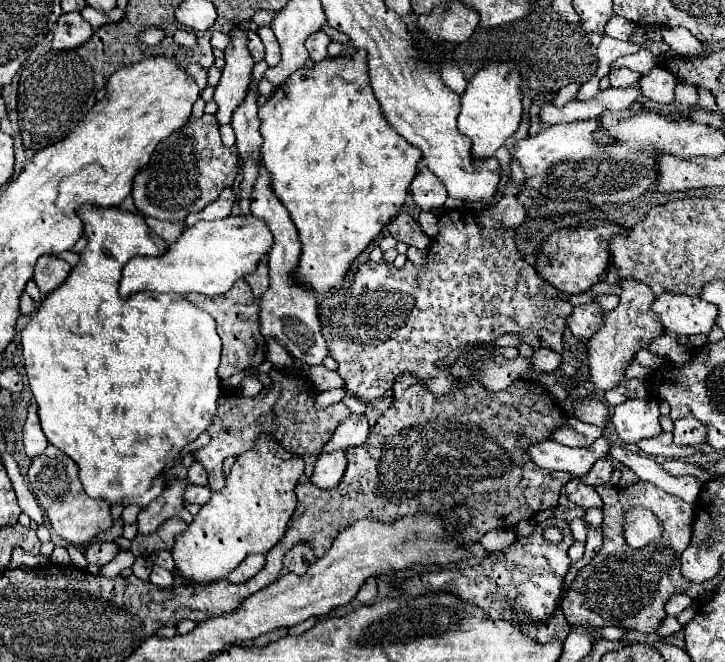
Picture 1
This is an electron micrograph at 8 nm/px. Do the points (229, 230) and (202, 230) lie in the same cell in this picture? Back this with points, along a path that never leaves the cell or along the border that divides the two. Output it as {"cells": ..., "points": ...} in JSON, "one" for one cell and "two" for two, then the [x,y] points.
{"cells":"one","points":[[215,227]]}

